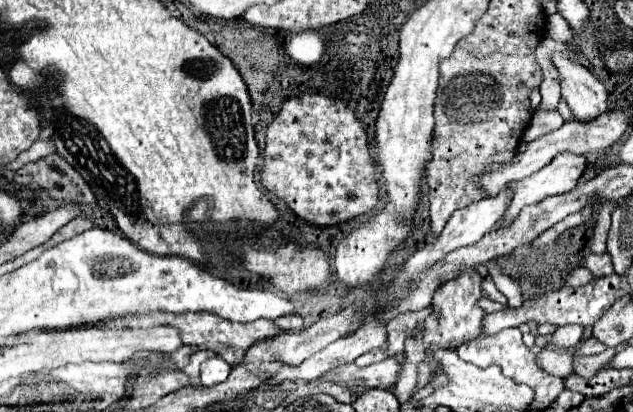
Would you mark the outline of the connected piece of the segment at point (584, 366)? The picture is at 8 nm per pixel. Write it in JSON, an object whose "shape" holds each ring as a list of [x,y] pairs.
{"shape":[[[607,348],[605,352],[597,354],[597,356],[575,356],[573,370],[575,370],[575,374],[579,374],[583,378],[593,378],[613,356],[615,356],[613,348]]]}

